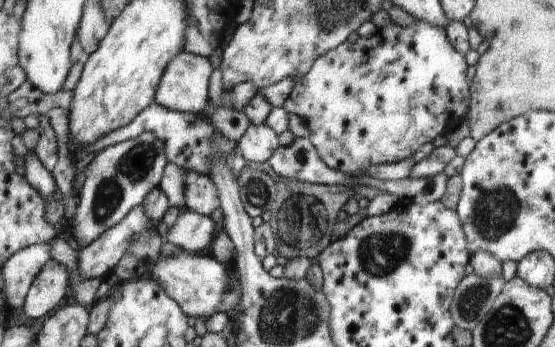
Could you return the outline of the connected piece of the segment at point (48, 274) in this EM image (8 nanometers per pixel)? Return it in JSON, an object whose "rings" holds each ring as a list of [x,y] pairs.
{"rings":[[[52,258],[42,271],[33,279],[29,293],[25,297],[23,311],[30,319],[39,320],[48,315],[52,309],[56,309],[62,299],[66,297],[68,289],[68,271],[61,263]]]}

